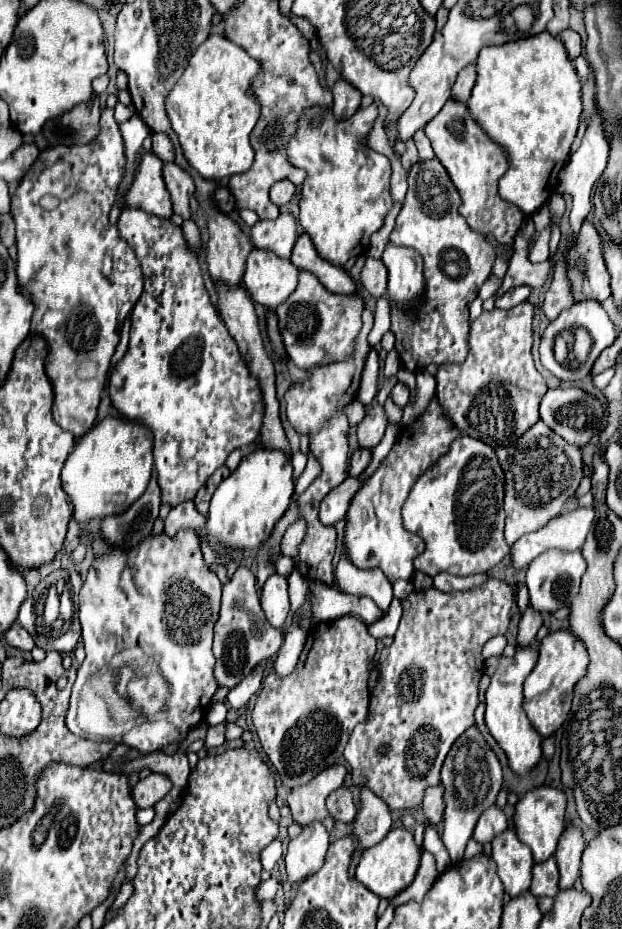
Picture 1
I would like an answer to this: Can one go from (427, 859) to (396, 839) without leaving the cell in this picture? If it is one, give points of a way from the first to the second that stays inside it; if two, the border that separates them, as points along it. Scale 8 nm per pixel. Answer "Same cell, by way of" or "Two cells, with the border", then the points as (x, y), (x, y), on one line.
Two cells, with the border (392, 903), (415, 880), (420, 866), (422, 851)

